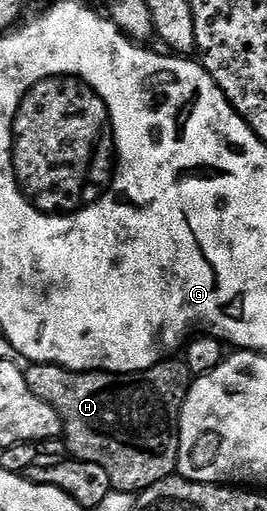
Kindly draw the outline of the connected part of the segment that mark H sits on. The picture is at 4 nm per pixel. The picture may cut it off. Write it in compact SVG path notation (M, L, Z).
M167 358L160 361L156 366L152 366L143 372L73 372L67 368L61 368L55 364L30 364L25 369L28 390L32 394L39 396L44 402L48 402L60 414L62 419L62 436L66 442L66 451L75 460L84 462L96 462L96 466L101 466L108 473L110 486L116 492L140 493L145 488L151 488L156 482L164 478L175 475L178 471L178 415L182 412L182 407L186 401L186 395L192 383L190 371L181 359Z

